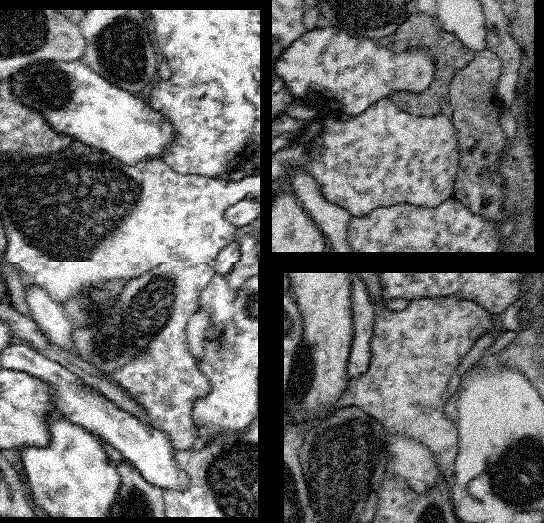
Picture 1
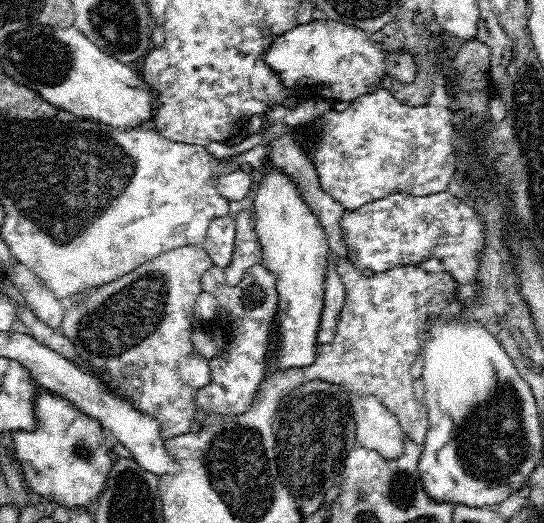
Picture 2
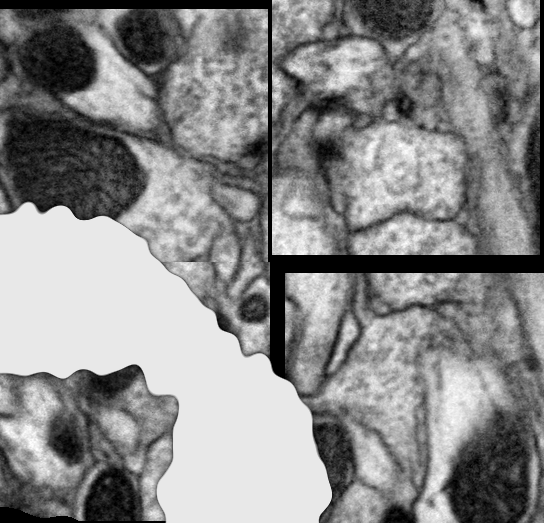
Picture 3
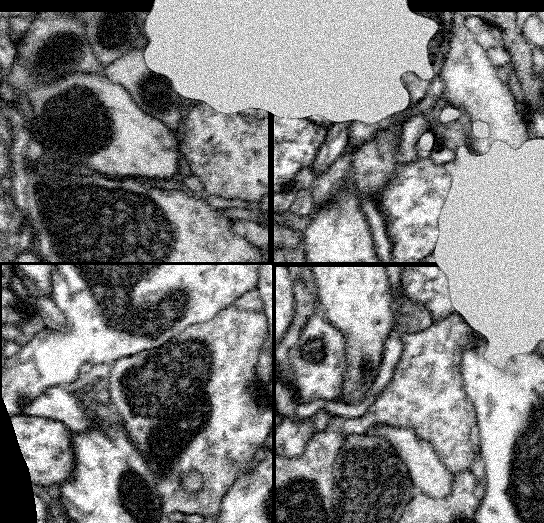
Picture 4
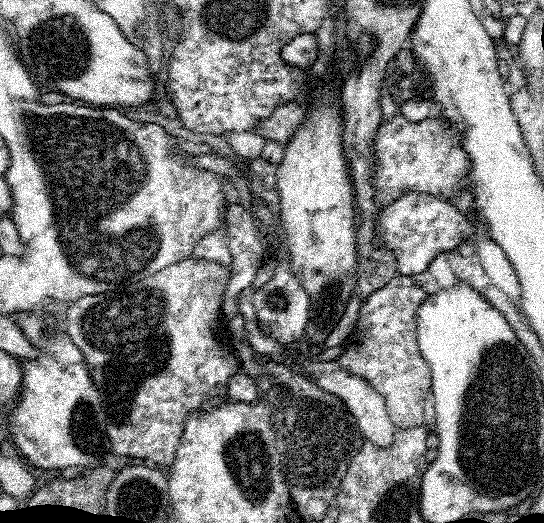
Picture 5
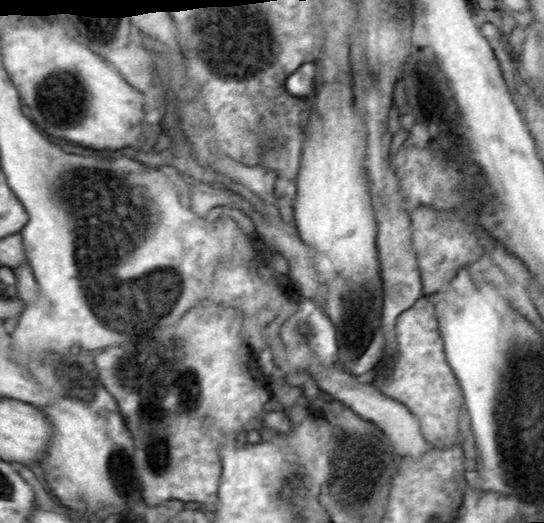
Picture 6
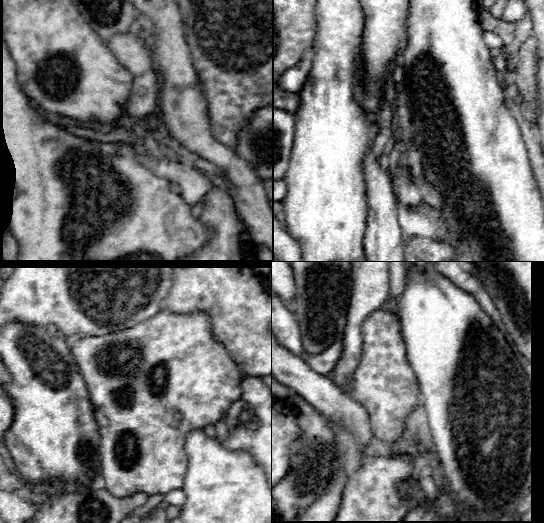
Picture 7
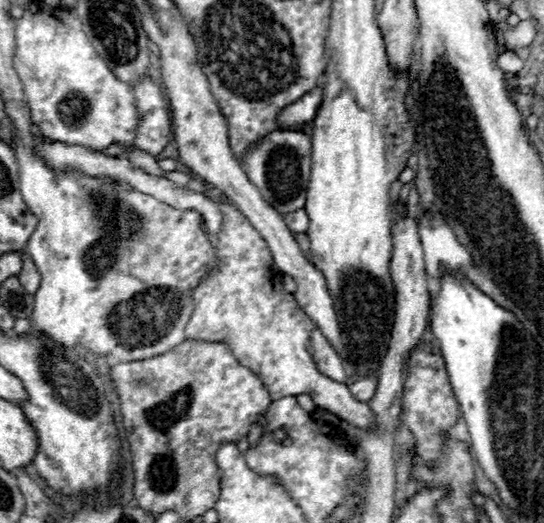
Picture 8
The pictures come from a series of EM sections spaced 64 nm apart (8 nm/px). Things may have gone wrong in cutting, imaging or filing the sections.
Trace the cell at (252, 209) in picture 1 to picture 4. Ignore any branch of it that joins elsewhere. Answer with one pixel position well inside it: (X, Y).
(263, 237)

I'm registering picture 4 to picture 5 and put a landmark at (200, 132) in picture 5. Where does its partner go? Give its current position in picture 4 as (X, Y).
(220, 196)

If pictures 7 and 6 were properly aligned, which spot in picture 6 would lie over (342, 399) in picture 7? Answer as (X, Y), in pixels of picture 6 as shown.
(383, 401)

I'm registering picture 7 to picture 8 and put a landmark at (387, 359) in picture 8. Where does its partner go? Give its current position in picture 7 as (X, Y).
(347, 333)

